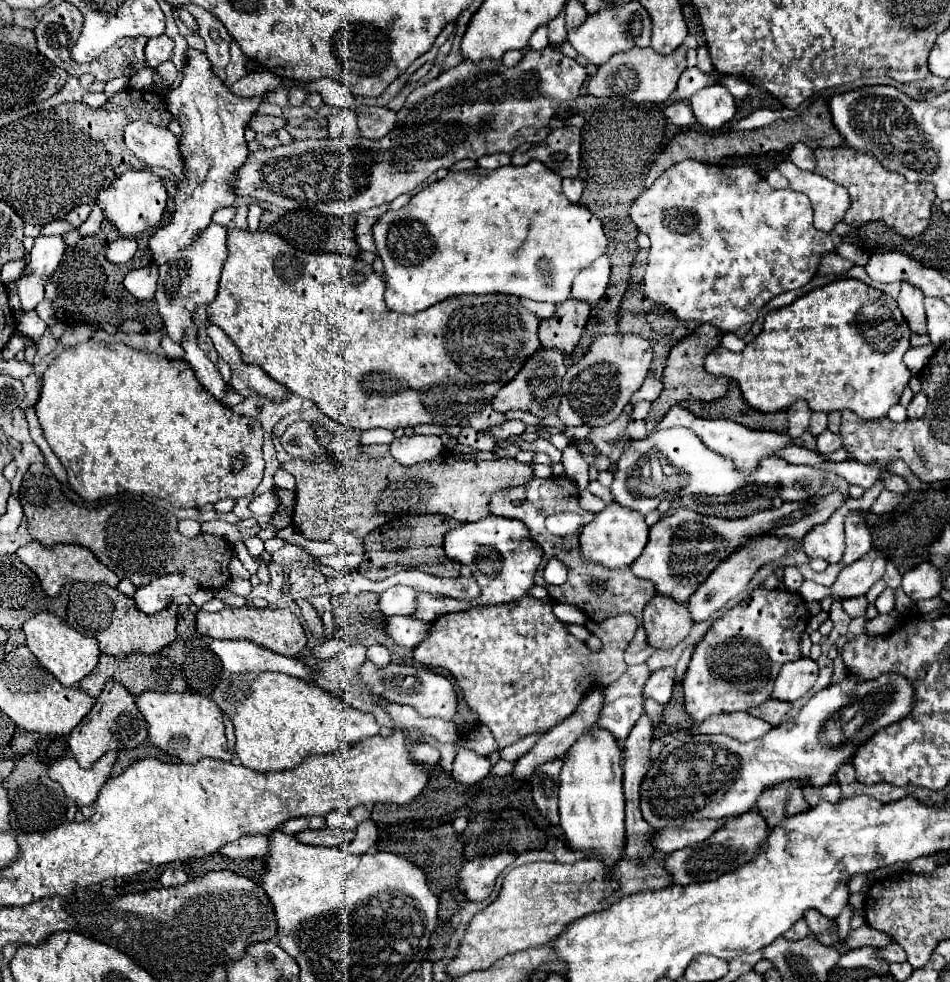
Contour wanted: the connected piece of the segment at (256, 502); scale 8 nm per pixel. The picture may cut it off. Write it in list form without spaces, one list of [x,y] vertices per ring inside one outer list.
[[[265,492],[265,494],[261,494],[261,496],[255,496],[253,500],[251,500],[251,510],[253,510],[253,514],[255,516],[271,516],[273,512],[275,512],[275,508],[279,506],[279,500],[275,498],[275,494],[273,492]]]

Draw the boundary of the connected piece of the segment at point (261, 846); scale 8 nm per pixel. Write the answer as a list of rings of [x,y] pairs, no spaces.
[[[241,836],[223,846],[219,854],[227,858],[263,858],[267,854],[267,836]]]

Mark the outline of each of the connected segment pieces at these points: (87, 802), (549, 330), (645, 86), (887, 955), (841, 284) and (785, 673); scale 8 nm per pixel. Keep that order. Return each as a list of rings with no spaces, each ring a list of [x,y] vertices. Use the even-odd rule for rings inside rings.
[[[109,750],[91,768],[79,768],[77,760],[71,754],[67,754],[51,764],[49,776],[63,786],[65,794],[77,806],[91,806],[97,800],[101,786],[111,776],[111,766],[115,764],[115,760],[117,752]]]
[[[565,300],[557,304],[557,314],[553,318],[541,320],[539,340],[545,348],[559,348],[565,356],[571,356],[579,338],[585,330],[591,306],[579,300]]]
[[[631,48],[629,52],[619,52],[601,64],[585,88],[589,96],[623,96],[633,102],[665,102],[677,88],[677,80],[685,68],[687,60],[683,48],[677,48],[669,56],[657,54],[653,48]]]
[[[895,942],[879,948],[879,958],[885,960],[885,962],[889,962],[889,964],[893,964],[893,962],[905,962],[907,960],[905,950],[899,944],[895,944]]]
[[[837,280],[767,314],[763,332],[747,344],[743,352],[733,354],[731,350],[717,346],[705,358],[705,370],[733,378],[739,384],[743,398],[759,412],[779,412],[803,398],[813,412],[829,414],[835,410],[851,410],[863,420],[873,420],[883,418],[887,410],[899,402],[911,378],[911,372],[903,364],[903,354],[909,348],[909,334],[911,330],[889,294],[879,292],[861,280]]]
[[[799,658],[797,662],[785,664],[777,676],[777,684],[773,688],[771,698],[793,702],[805,696],[813,688],[817,674],[819,674],[817,662],[813,662],[811,658]]]

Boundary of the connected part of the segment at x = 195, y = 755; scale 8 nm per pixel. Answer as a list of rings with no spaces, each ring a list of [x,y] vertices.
[[[143,692],[135,698],[137,708],[149,722],[149,740],[165,750],[167,754],[179,758],[181,762],[197,762],[205,756],[217,760],[231,760],[227,750],[225,724],[219,706],[207,696],[199,694],[165,694],[165,692]]]

